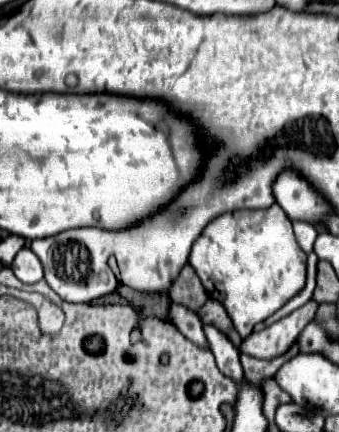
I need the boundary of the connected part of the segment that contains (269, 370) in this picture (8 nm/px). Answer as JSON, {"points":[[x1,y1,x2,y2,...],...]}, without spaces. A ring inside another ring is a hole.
{"points":[[293,345,293,349,289,349,289,353,281,355,281,357,275,357,275,359,269,359,269,361,263,361,263,359,251,359,249,355,241,355,241,365,243,365,243,371,245,371,245,377,249,381,253,381,255,385,261,383,261,379,265,377,273,377,277,373,277,369,289,361,293,355,297,355,299,349,297,345]]}

